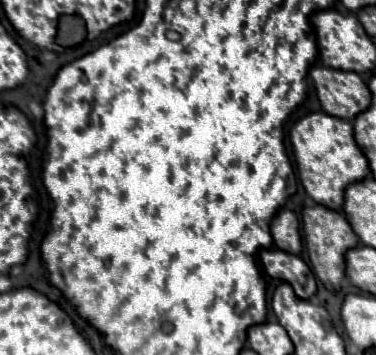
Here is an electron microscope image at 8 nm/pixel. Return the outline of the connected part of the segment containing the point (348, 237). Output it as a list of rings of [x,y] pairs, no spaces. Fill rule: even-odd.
[[[316,205],[314,209],[304,209],[302,213],[304,221],[304,233],[306,233],[306,247],[310,255],[310,263],[314,267],[314,273],[324,283],[324,287],[332,293],[338,293],[342,279],[346,277],[346,251],[358,247],[358,237],[352,231],[350,223],[344,215],[330,211],[322,205]]]

